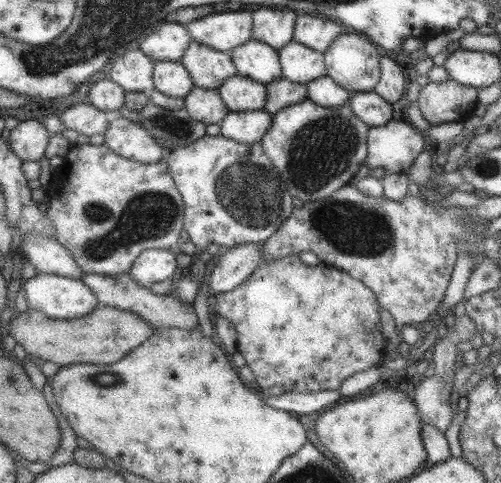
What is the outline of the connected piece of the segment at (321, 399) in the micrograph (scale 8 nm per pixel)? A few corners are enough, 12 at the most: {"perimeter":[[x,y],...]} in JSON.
{"perimeter":[[337,390],[283,392],[261,400],[277,410],[311,414],[337,404]]}

